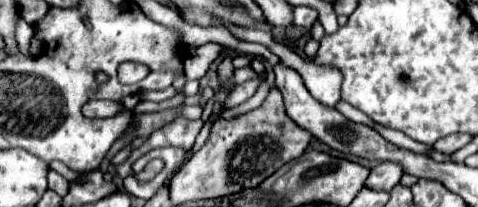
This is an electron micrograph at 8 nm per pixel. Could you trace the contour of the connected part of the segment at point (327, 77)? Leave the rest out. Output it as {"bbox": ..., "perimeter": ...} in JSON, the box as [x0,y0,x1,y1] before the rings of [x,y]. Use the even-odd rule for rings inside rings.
{"bbox":[225,24,342,108],"perimeter":[[[225,24],[225,27],[237,39],[248,42],[256,42],[265,45],[270,52],[274,52],[284,64],[298,68],[298,72],[304,76],[304,86],[308,92],[320,100],[326,108],[336,108],[340,102],[340,84],[342,78],[334,68],[318,68],[316,64],[310,64],[310,60],[300,58],[296,52],[292,52],[288,46],[276,42],[271,33],[258,29],[245,29],[234,24]]]}

